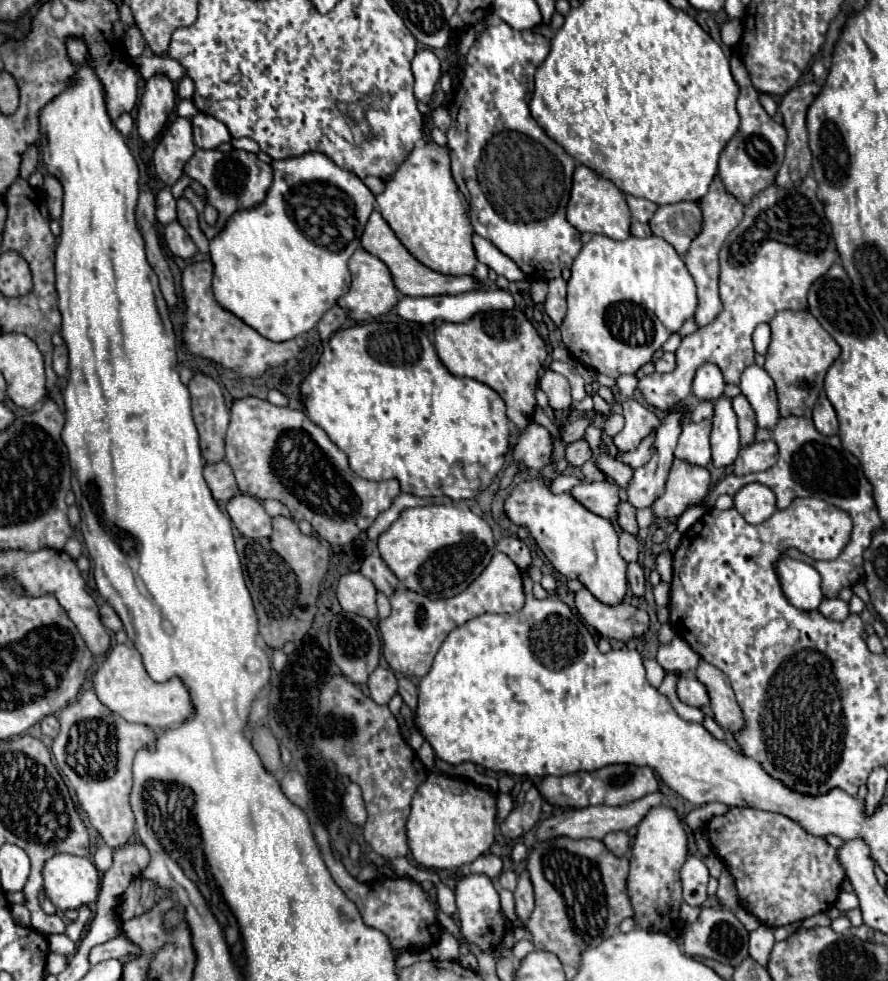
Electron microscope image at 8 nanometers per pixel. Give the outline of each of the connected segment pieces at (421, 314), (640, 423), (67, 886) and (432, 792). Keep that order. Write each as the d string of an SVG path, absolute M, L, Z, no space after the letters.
M496 289L496 291L468 291L468 293L460 293L460 295L440 295L440 297L400 297L396 311L406 321L426 325L426 323L432 323L436 319L460 323L460 321L468 321L478 311L512 309L512 307L514 307L512 295L502 291L502 289Z
M626 399L622 403L622 409L626 423L624 429L612 439L612 445L618 451L634 451L640 441L656 429L656 423L660 423L660 419L652 407L642 405L636 399Z
M56 853L44 863L44 893L62 911L80 909L96 901L100 877L96 867L86 857Z
M430 771L426 781L418 787L414 799L412 799L412 813L408 817L406 823L406 833L408 833L408 847L414 855L414 859L424 865L426 869L456 869L462 865L472 863L476 857L488 853L490 845L496 839L496 815L498 815L498 807L496 807L496 795L492 795L486 789L480 789L480 797L474 795L468 787L466 781L458 779L458 777L450 777L450 775L440 775Z

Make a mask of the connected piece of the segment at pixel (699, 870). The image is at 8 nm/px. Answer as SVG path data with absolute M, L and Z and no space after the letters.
M690 855L686 859L686 863L682 865L682 889L684 889L684 901L688 905L704 905L708 895L706 895L706 887L708 887L708 867L704 865L704 861L698 855Z

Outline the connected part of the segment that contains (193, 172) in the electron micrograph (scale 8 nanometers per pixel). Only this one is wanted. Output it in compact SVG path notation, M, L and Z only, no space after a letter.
M196 149L196 153L186 161L184 173L186 173L190 179L194 179L194 181L198 181L200 185L206 187L206 201L218 211L216 223L214 223L214 225L208 225L208 223L204 221L204 217L202 217L204 201L202 201L200 197L196 199L194 191L192 191L190 187L186 187L184 197L186 197L186 199L194 205L194 209L198 211L200 229L202 229L202 233L204 233L208 239L216 237L216 235L224 229L228 217L230 217L234 211L238 211L238 209L248 209L248 207L258 205L258 203L266 197L268 187L272 185L272 167L270 167L268 163L262 163L254 153L242 151L242 149L232 149L230 153L222 153L222 151L218 151L218 149Z

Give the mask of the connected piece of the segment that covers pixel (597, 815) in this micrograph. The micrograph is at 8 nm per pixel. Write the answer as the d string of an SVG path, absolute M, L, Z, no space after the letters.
M656 791L656 793L648 793L642 799L636 799L624 807L608 807L608 805L598 805L598 807L584 807L584 809L568 809L562 811L558 815L552 815L550 819L546 819L540 827L536 837L542 839L550 839L550 837L558 837L558 835L566 835L572 839L582 839L582 837L592 837L592 839L604 839L604 835L612 833L612 831L628 831L632 827L636 827L644 815L652 809L662 805L664 801L664 793Z

